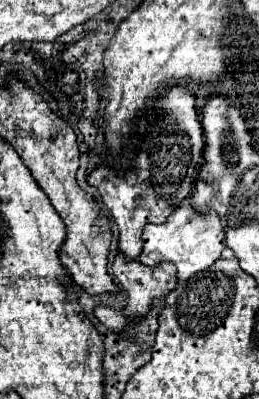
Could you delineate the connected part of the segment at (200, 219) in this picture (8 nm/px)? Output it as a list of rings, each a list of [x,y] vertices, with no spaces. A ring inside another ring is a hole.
[[[182,202],[164,224],[146,224],[142,232],[144,250],[140,254],[140,262],[148,266],[156,266],[162,260],[170,260],[178,266],[178,280],[188,280],[196,272],[212,266],[226,248],[224,244],[224,226],[216,212],[196,212],[192,204]]]

